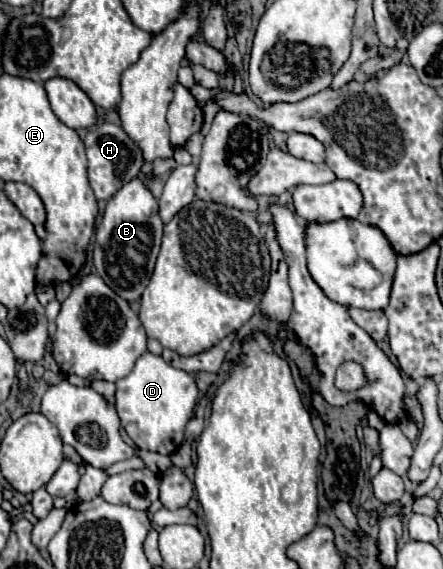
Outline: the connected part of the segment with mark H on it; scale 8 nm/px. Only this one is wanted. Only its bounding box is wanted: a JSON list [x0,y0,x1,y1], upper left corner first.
[83,124,143,200]

